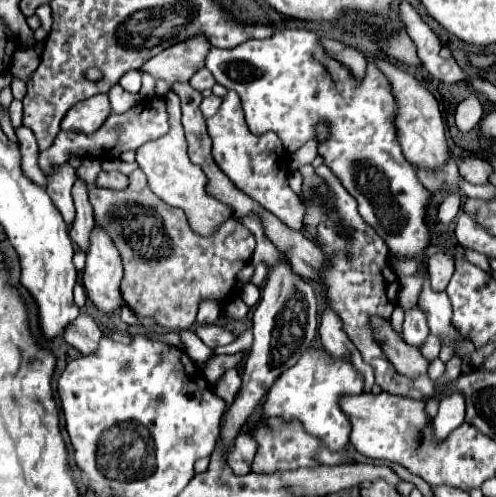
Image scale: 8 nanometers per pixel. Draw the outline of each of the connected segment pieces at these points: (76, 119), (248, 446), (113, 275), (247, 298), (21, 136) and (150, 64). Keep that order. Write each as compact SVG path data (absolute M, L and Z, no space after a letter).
M97 94L93 98L87 98L71 106L65 118L61 120L61 130L81 132L81 134L95 132L105 122L109 112L111 108L109 108L107 94Z
M243 430L235 440L235 448L231 448L231 456L227 456L227 464L235 474L249 474L255 454L257 442L253 436L249 436L247 430Z
M93 228L91 248L87 252L87 262L83 270L83 286L93 306L107 316L119 312L123 306L119 292L121 278L123 266L117 248L111 244L107 232Z
M245 284L243 286L243 302L247 306L255 306L259 302L259 296L261 296L259 286L255 286L255 284Z
M25 126L15 128L15 134L17 134L19 146L21 146L23 170L27 170L27 176L31 176L31 180L35 180L37 185L46 188L47 180L43 180L43 170L41 170L41 168L39 168L39 164L37 164L39 150L37 150L35 134L33 134L29 128L25 128Z
M193 36L147 60L141 66L141 72L151 74L155 80L165 80L167 84L189 82L191 76L203 68L203 56L207 56L209 50L211 46L205 36Z

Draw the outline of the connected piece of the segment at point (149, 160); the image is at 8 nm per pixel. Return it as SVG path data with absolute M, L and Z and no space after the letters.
M169 92L165 96L167 102L167 112L169 118L173 118L171 130L153 142L143 144L143 148L137 150L137 164L141 166L141 170L145 172L151 190L167 204L181 208L187 214L187 220L191 224L191 230L199 236L213 236L223 222L227 222L229 218L235 218L235 212L229 204L223 204L221 200L213 198L205 186L207 186L207 176L205 172L195 166L189 156L187 156L187 142L183 136L183 126L181 126L181 108L179 108L179 96Z

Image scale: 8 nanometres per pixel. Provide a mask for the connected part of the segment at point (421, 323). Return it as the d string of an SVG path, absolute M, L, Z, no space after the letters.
M415 304L413 308L409 308L405 312L405 322L403 322L403 338L407 340L407 344L411 346L421 346L421 342L429 336L427 332L427 320L423 310L419 308L419 304Z

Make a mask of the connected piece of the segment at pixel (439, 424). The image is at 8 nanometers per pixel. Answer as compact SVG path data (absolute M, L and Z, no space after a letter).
M453 392L439 404L439 414L435 418L435 436L445 438L463 420L465 420L465 398L463 394Z

